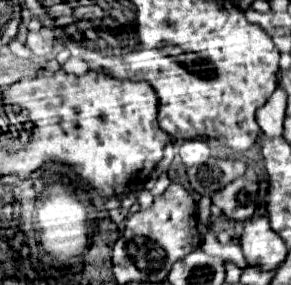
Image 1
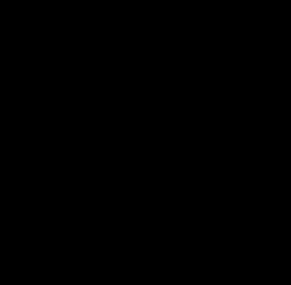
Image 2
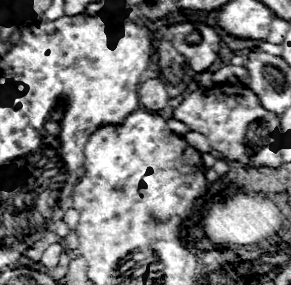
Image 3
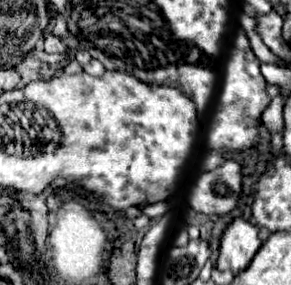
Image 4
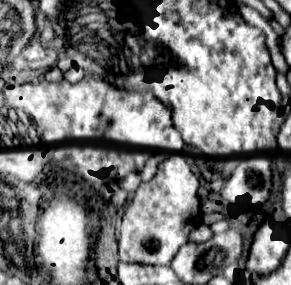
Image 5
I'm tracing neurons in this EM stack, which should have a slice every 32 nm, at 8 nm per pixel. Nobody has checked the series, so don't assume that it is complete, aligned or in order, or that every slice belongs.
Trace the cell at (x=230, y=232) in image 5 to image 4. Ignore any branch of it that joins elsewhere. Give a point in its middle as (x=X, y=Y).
(x=176, y=269)

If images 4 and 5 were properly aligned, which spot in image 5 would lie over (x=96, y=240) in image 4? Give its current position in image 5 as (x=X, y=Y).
(x=80, y=224)

